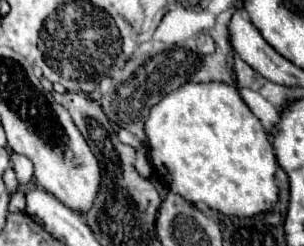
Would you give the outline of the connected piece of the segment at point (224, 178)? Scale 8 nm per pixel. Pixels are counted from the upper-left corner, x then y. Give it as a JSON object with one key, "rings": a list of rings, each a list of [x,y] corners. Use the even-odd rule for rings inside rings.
{"rings":[[[217,81],[183,85],[175,93],[169,93],[159,105],[155,105],[155,109],[151,109],[151,115],[145,123],[145,133],[149,139],[151,163],[159,167],[155,169],[155,173],[167,183],[171,191],[179,193],[183,199],[191,203],[203,201],[211,209],[235,217],[253,217],[257,213],[271,211],[277,205],[277,159],[271,137],[235,87]]]}

